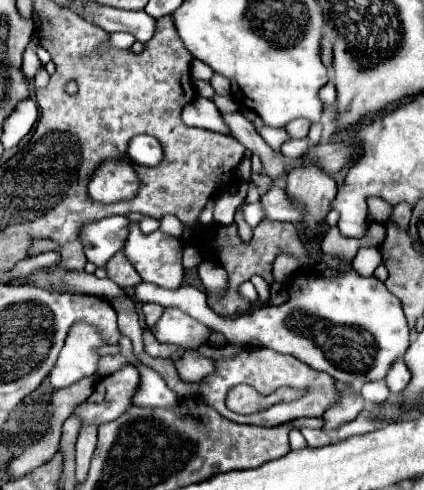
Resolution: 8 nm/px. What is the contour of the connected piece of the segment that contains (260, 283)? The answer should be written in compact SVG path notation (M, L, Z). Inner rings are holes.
M254 275L250 281L254 283L254 287L256 287L256 291L258 291L260 303L268 303L268 299L270 299L270 287L268 287L268 283L266 283L260 275Z

